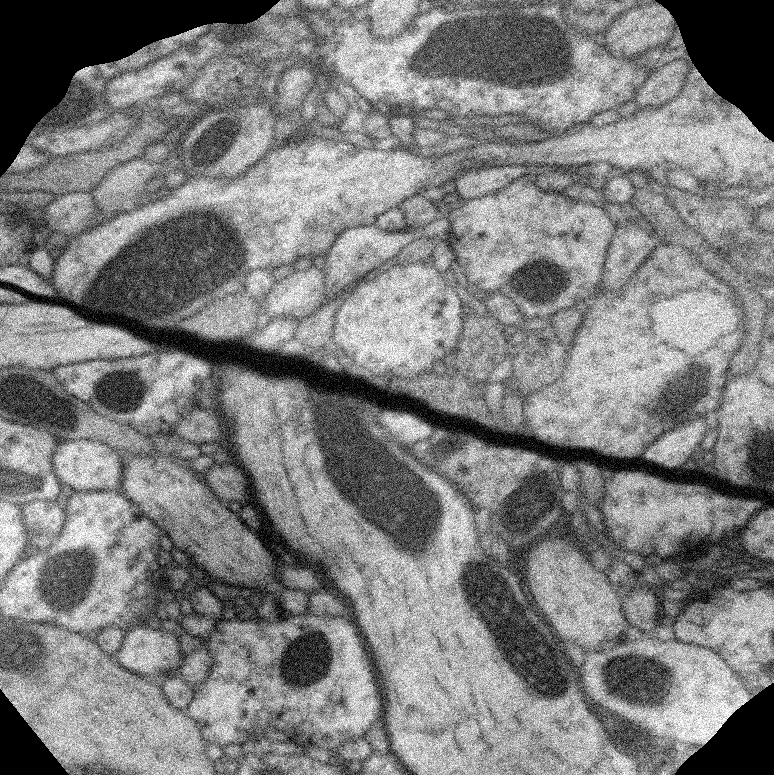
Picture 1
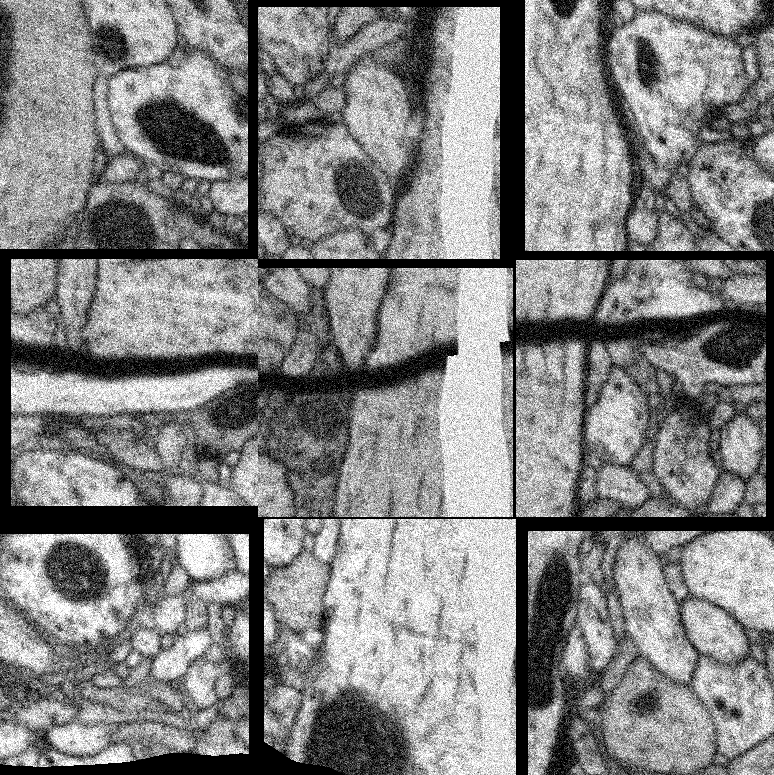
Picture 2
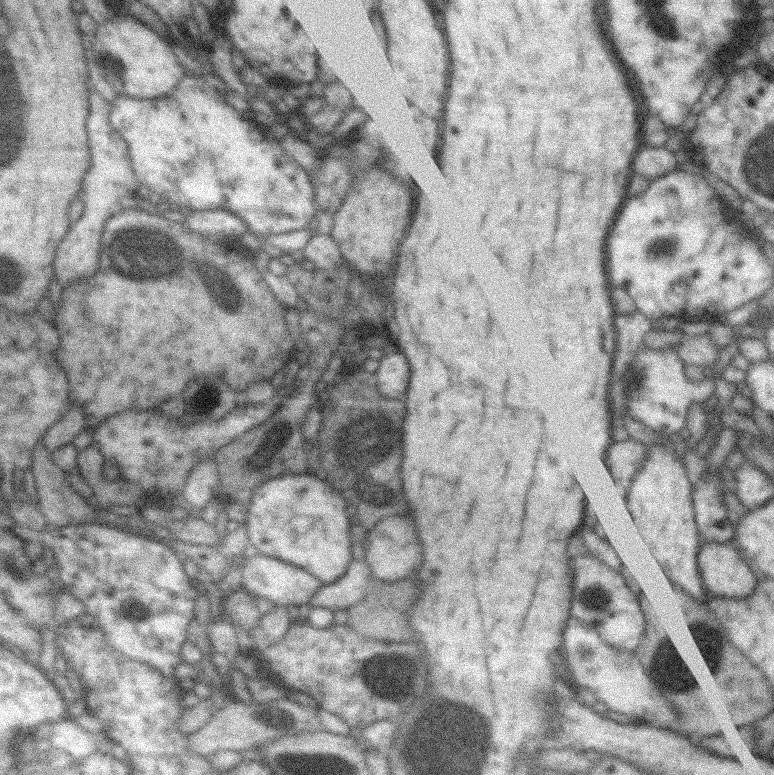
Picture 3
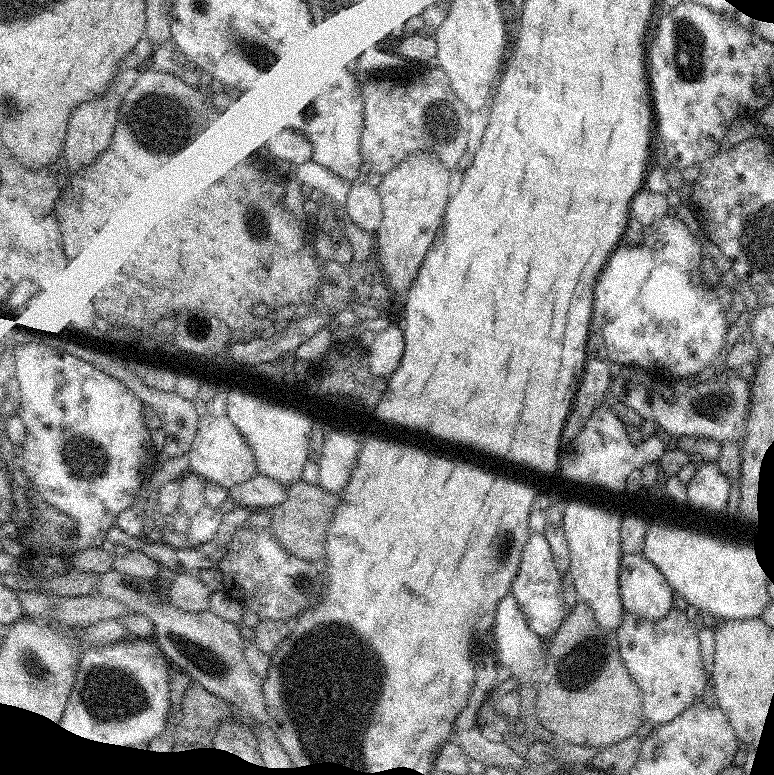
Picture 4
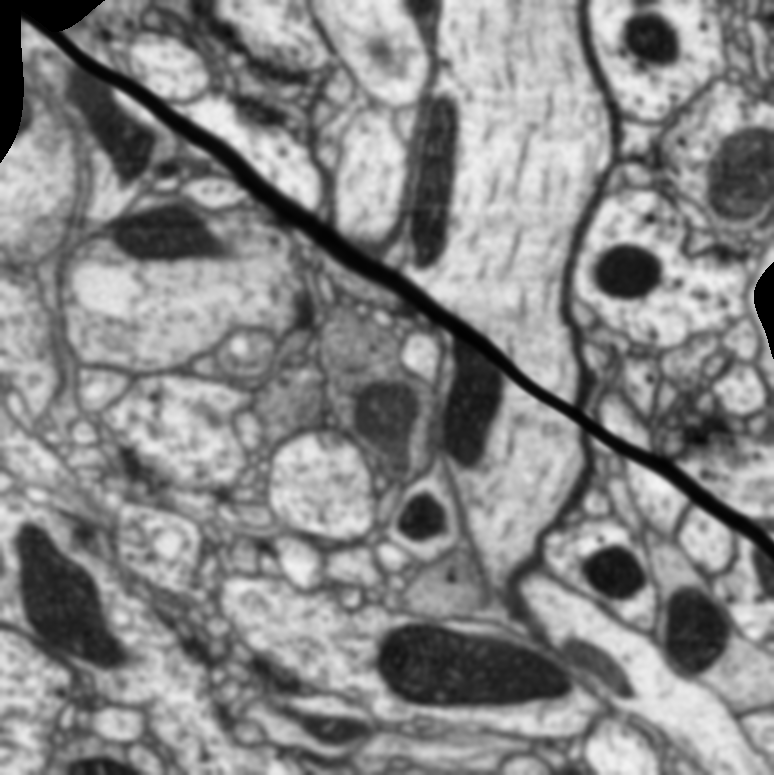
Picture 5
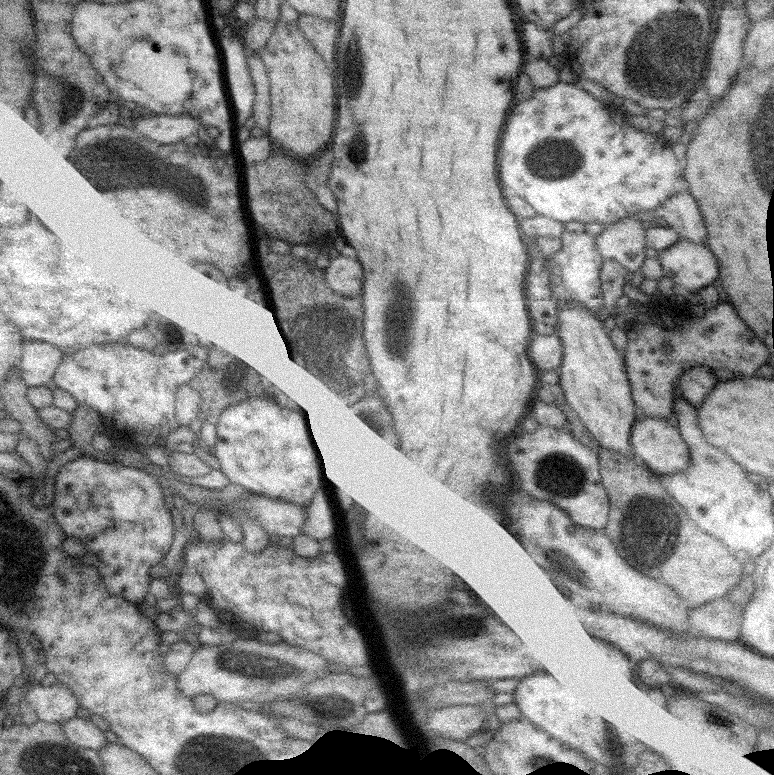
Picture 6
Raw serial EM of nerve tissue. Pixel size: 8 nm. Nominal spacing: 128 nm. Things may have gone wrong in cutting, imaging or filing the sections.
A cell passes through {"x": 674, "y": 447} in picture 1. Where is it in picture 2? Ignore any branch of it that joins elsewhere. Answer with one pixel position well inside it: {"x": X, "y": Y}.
{"x": 316, "y": 178}

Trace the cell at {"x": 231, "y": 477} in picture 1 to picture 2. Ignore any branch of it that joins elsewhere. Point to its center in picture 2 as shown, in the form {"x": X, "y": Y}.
{"x": 616, "y": 483}

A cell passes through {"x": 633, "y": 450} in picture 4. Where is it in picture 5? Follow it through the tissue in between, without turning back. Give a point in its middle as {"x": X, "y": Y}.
{"x": 639, "y": 377}

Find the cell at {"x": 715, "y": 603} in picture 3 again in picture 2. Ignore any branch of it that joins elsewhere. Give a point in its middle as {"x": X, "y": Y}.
{"x": 741, "y": 700}

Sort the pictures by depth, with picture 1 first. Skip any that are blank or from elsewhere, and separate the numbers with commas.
1, 5, 6, 3, 4, 2

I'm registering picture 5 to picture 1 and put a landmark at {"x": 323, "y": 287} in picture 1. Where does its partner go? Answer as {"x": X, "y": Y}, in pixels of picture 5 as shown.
{"x": 351, "y": 557}

